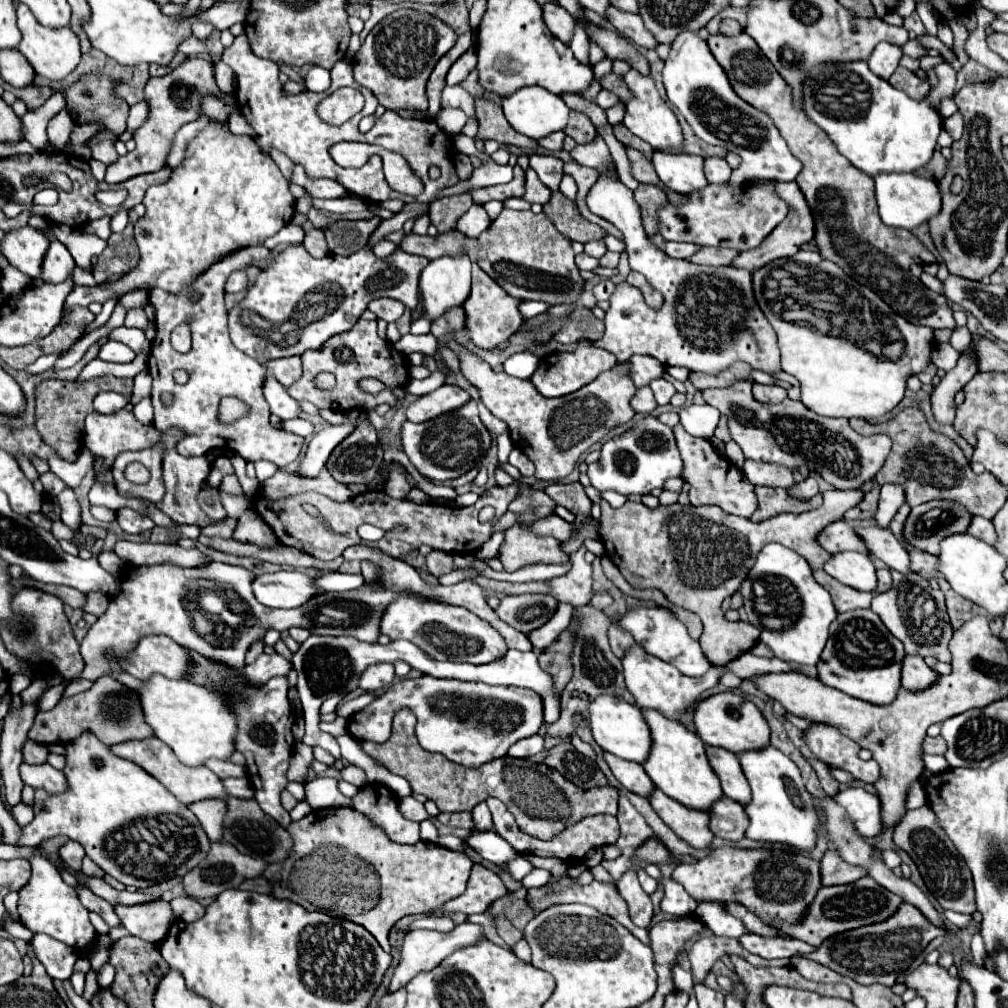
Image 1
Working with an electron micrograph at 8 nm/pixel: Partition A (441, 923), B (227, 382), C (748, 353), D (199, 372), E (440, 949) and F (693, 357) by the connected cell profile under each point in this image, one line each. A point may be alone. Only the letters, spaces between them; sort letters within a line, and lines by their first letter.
A
B D
C F
E

